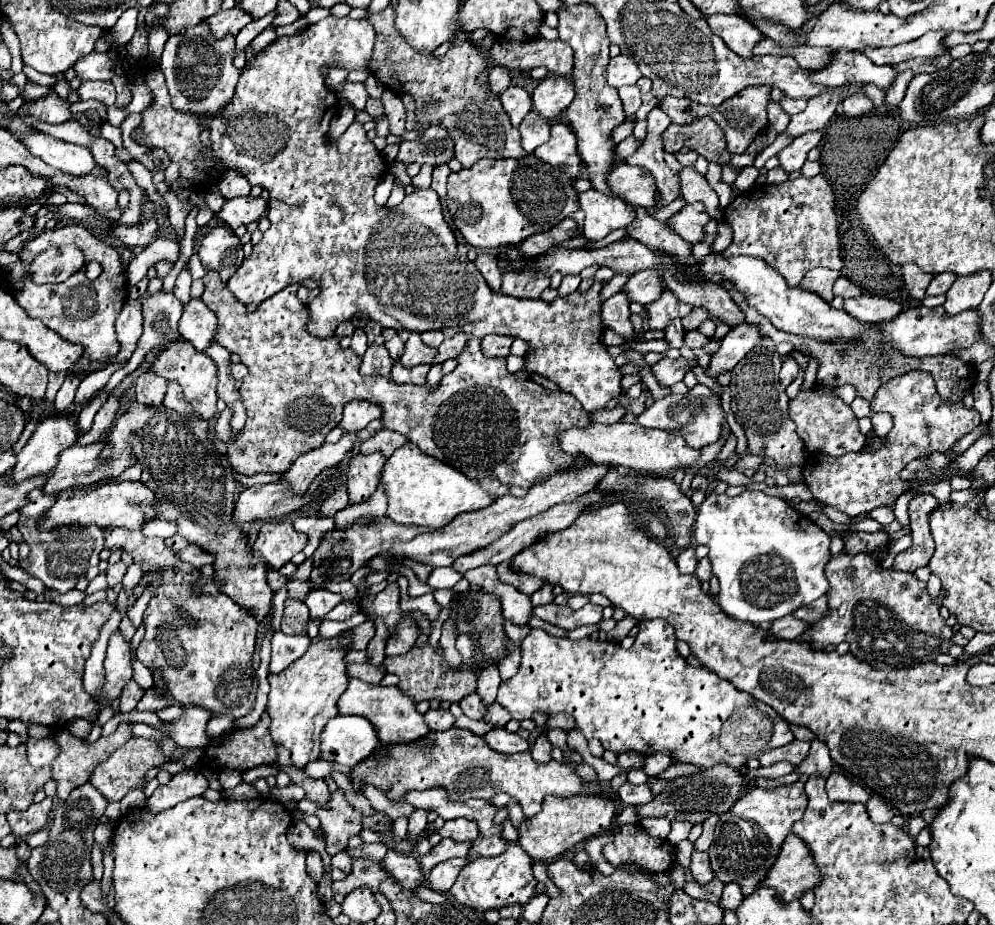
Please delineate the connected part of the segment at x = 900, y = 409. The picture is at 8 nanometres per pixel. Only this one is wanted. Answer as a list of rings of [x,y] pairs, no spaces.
[[[907,372],[885,382],[871,400],[871,412],[887,412],[893,416],[893,428],[883,438],[879,450],[849,452],[841,458],[831,458],[817,452],[809,454],[803,466],[803,480],[815,500],[833,506],[849,516],[871,512],[877,506],[895,506],[897,498],[913,488],[901,480],[901,470],[915,458],[943,452],[949,454],[953,444],[979,426],[979,412],[965,408],[963,402],[945,402],[927,372]]]

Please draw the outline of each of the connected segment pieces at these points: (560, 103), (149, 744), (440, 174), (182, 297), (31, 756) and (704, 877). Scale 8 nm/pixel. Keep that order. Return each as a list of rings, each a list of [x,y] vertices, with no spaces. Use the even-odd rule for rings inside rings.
[[[547,76],[533,92],[533,110],[551,120],[553,116],[561,114],[573,102],[573,98],[575,90],[571,78]]]
[[[131,738],[127,740],[121,748],[117,748],[105,762],[99,764],[99,768],[95,768],[95,772],[91,774],[91,784],[109,800],[109,802],[119,802],[129,790],[133,788],[143,788],[145,786],[145,774],[151,770],[151,768],[159,768],[167,762],[175,762],[179,760],[179,756],[183,756],[187,750],[185,748],[179,748],[175,750],[173,756],[165,756],[161,750],[159,750],[159,742],[155,738]]]
[[[443,164],[443,166],[437,166],[435,170],[433,170],[433,184],[431,184],[431,188],[439,194],[439,198],[445,198],[445,182],[447,182],[447,176],[451,174],[451,170],[449,170],[449,166],[447,164]]]
[[[184,267],[175,282],[175,287],[173,290],[175,296],[183,304],[186,304],[191,300],[190,288],[192,281],[193,279],[191,277],[189,270],[187,269],[187,267]]]
[[[29,738],[27,742],[27,760],[35,768],[49,766],[57,754],[59,754],[59,746],[55,746],[53,738],[43,738],[43,740]]]
[[[693,850],[693,856],[691,856],[691,874],[695,876],[695,880],[699,884],[707,884],[707,882],[713,880],[713,872],[711,872],[711,866],[709,866],[709,854],[707,852]]]

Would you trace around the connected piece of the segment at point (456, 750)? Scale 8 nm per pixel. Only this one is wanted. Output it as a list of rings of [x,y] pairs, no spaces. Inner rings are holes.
[[[463,728],[431,732],[429,736],[425,736],[415,744],[381,746],[371,760],[363,760],[363,764],[357,764],[353,768],[351,782],[355,784],[355,788],[359,788],[361,782],[373,784],[389,800],[395,802],[399,802],[403,798],[403,792],[409,792],[411,788],[431,788],[431,784],[443,784],[451,800],[469,800],[469,798],[489,800],[497,792],[505,792],[521,804],[525,816],[533,816],[535,812],[539,812],[543,798],[549,794],[559,798],[597,794],[569,764],[555,760],[535,764],[529,752],[521,754],[495,752],[487,746],[483,736],[477,736],[471,730]]]

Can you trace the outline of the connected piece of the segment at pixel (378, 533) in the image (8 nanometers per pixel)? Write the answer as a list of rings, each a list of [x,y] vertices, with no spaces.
[[[387,516],[377,518],[375,524],[369,526],[351,526],[349,530],[333,530],[327,532],[319,544],[319,548],[315,550],[315,554],[311,556],[313,560],[313,570],[311,570],[311,584],[317,588],[319,584],[327,582],[327,580],[349,580],[367,560],[371,560],[371,556],[375,556],[379,552],[379,548],[391,548],[391,544],[395,540],[399,542],[409,542],[413,540],[417,534],[427,532],[425,528],[419,526],[399,526],[393,520],[389,520]]]

